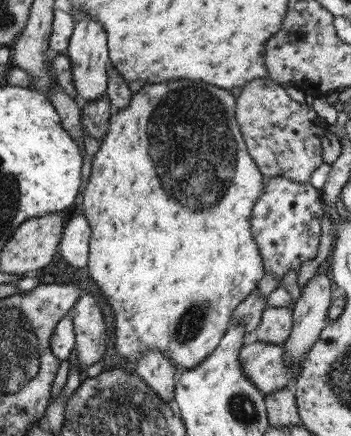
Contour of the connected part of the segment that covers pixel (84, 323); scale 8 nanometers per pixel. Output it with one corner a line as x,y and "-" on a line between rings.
85,294
68,310
74,332
74,350
79,366
89,366
101,360
107,344
107,330
101,308
95,296

